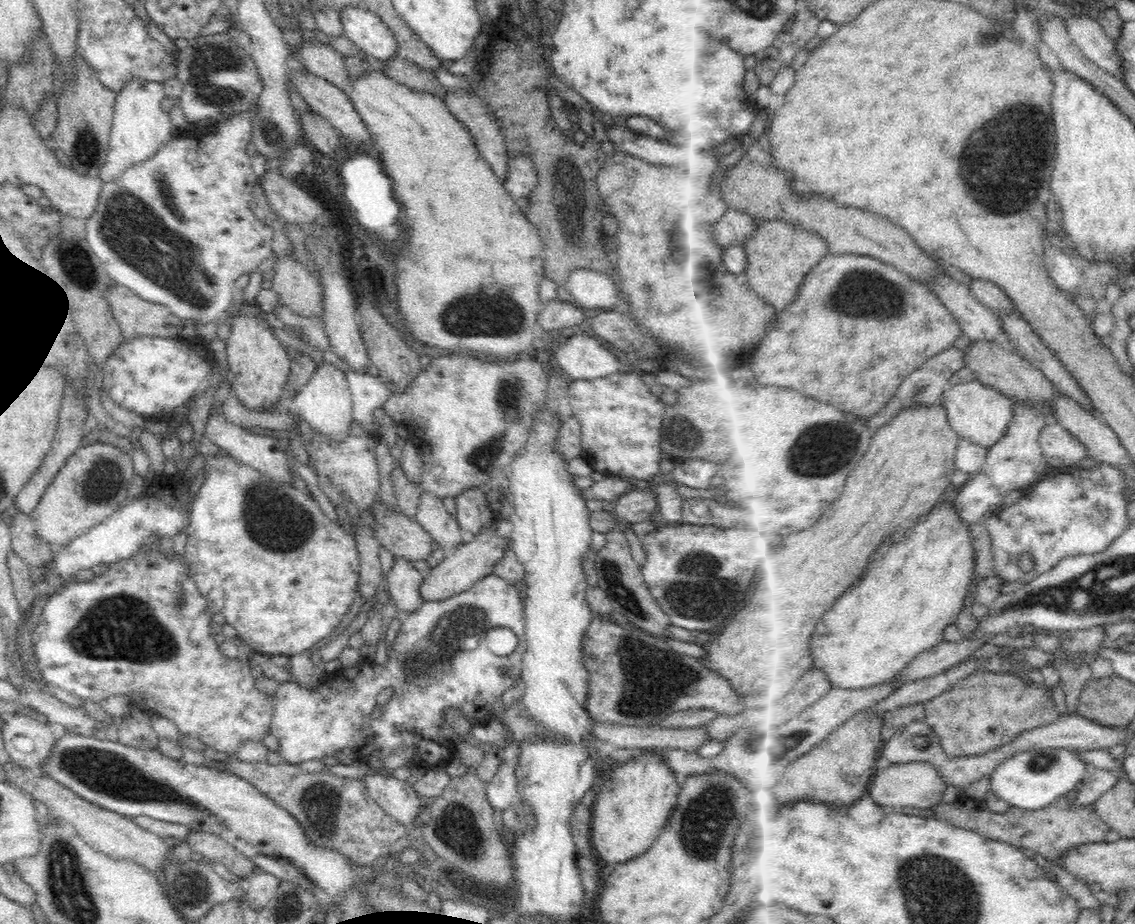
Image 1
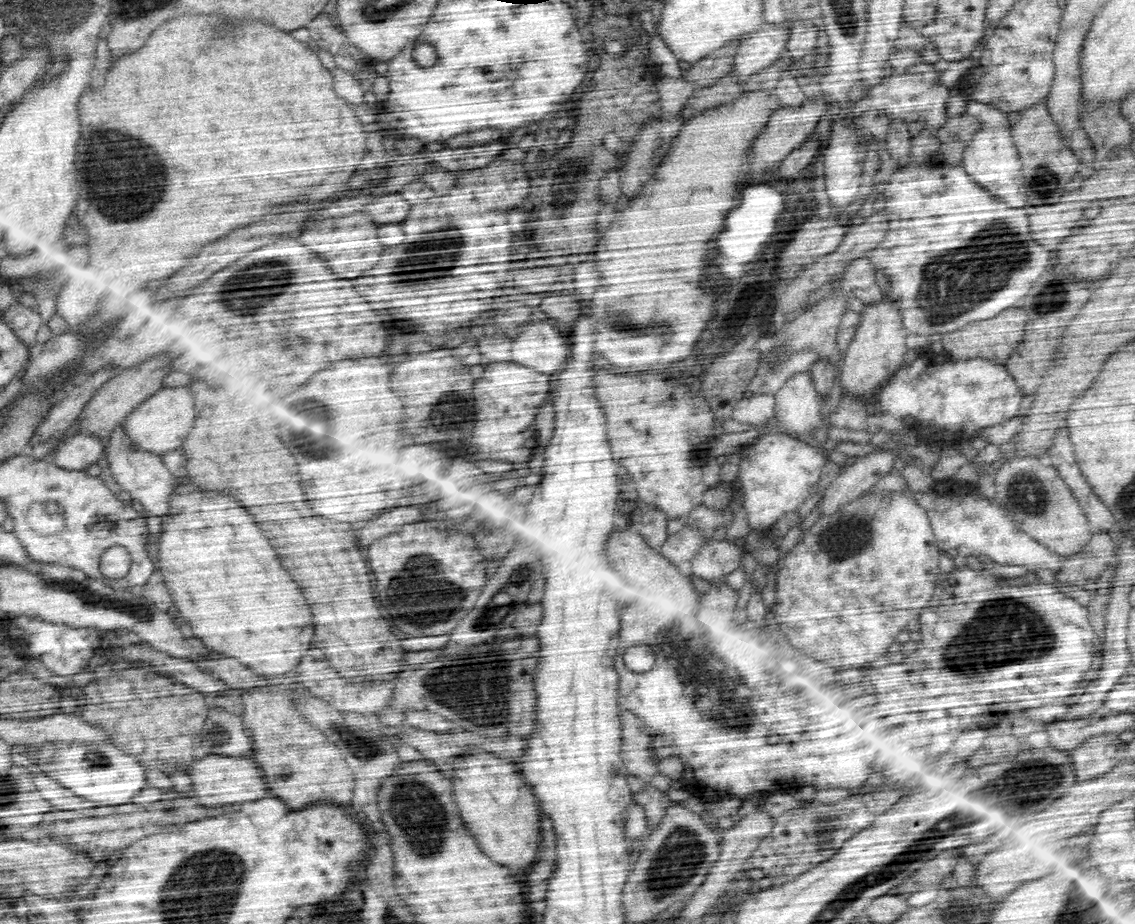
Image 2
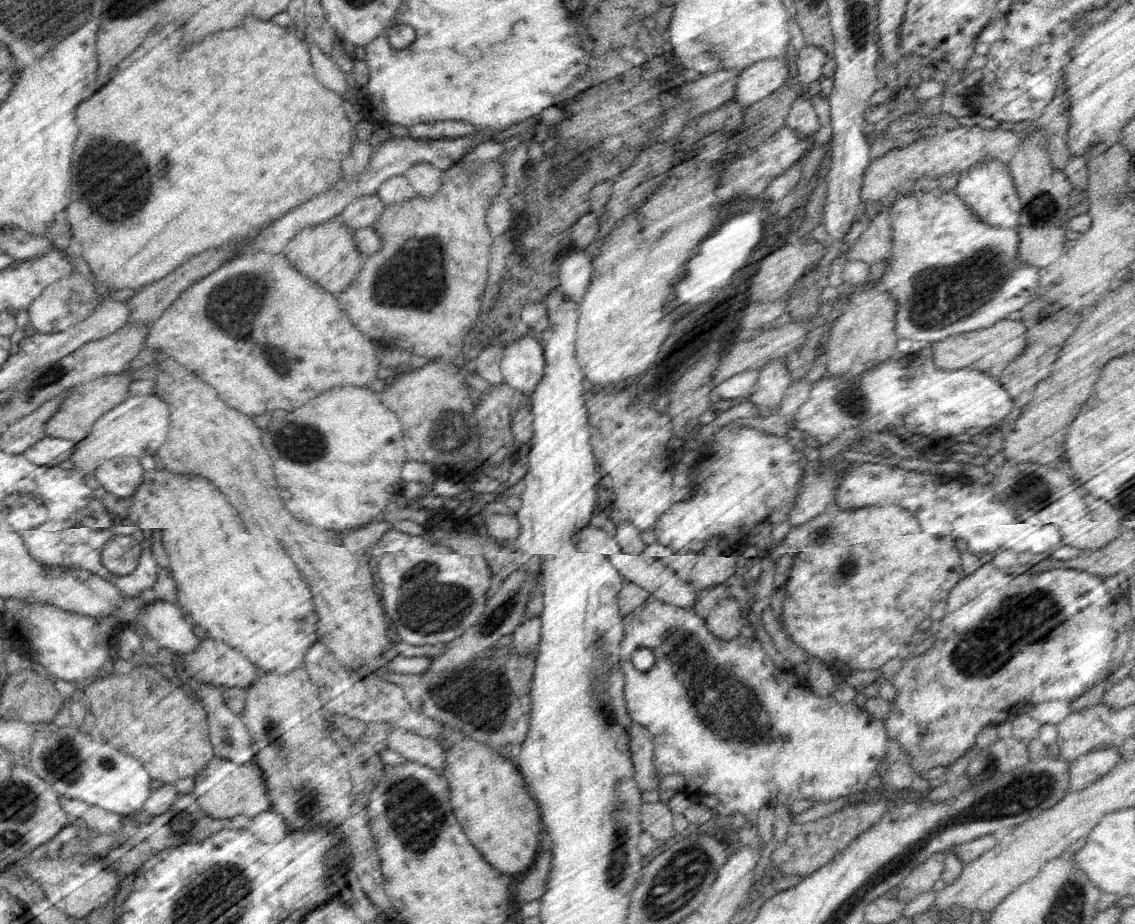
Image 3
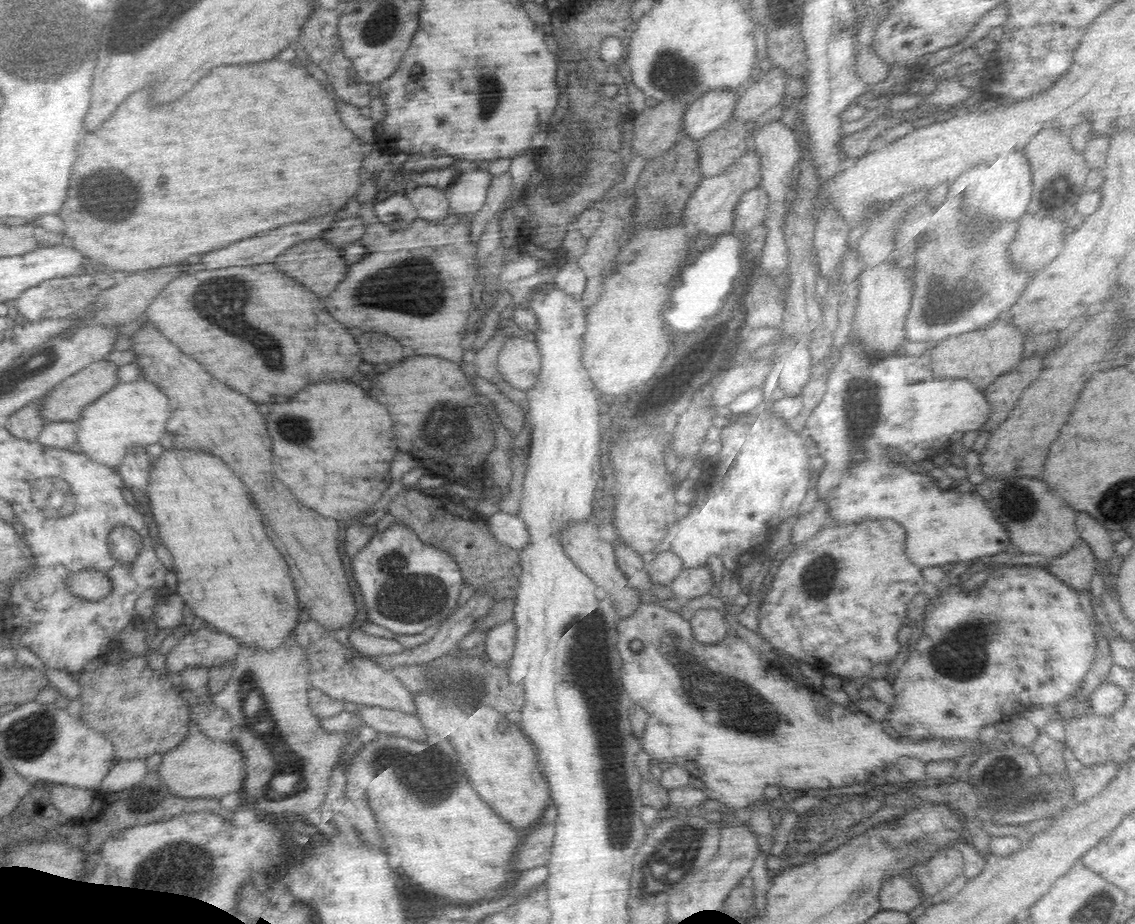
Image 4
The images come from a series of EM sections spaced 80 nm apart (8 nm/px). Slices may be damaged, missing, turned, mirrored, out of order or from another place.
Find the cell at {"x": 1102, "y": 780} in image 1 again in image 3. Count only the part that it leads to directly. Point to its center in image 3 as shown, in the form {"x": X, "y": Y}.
{"x": 106, "y": 823}

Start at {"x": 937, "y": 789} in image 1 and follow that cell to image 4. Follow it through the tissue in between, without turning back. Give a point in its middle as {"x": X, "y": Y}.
{"x": 198, "y": 769}

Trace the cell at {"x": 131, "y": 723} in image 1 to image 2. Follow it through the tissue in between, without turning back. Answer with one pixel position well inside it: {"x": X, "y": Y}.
{"x": 998, "y": 748}

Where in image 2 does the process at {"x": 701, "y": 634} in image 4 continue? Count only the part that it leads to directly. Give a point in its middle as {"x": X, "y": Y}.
{"x": 716, "y": 612}

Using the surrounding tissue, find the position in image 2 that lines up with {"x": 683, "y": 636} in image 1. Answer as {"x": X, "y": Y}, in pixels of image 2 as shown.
{"x": 445, "y": 640}

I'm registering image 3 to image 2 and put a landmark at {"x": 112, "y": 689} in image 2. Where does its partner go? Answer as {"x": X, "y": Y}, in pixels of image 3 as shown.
{"x": 122, "y": 688}

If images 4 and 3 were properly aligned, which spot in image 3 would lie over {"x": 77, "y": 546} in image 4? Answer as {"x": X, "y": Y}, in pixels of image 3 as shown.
{"x": 70, "y": 554}

